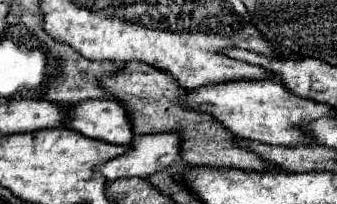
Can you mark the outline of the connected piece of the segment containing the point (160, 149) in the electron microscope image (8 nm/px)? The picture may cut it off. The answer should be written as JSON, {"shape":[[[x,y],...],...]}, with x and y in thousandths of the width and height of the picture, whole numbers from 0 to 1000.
{"shape":[[[430,657],[395,667],[383,745],[288,814],[318,882],[353,873],[436,873],[472,833],[501,824],[525,784],[525,676],[513,657]]]}

